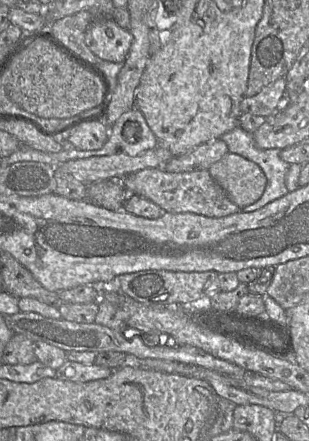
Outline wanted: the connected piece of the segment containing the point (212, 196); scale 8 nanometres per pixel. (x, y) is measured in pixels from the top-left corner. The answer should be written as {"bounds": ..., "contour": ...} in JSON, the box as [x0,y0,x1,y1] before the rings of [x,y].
{"bounds":[119,168,240,217],"contour":[[[146,168],[131,173],[119,180],[129,194],[140,195],[154,204],[159,205],[164,212],[184,213],[191,212],[208,217],[224,217],[240,211],[226,195],[222,187],[211,177],[207,170],[196,170],[189,172],[168,172],[161,168]]]}

